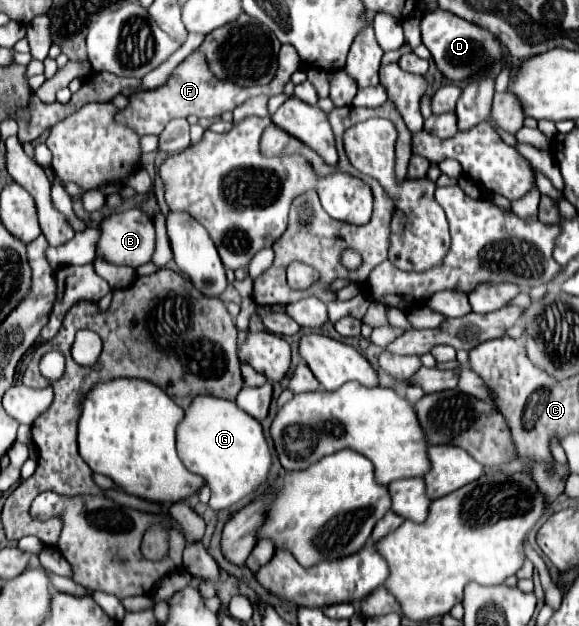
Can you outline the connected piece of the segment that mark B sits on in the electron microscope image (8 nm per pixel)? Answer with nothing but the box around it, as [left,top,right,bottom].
[95,208,155,268]

